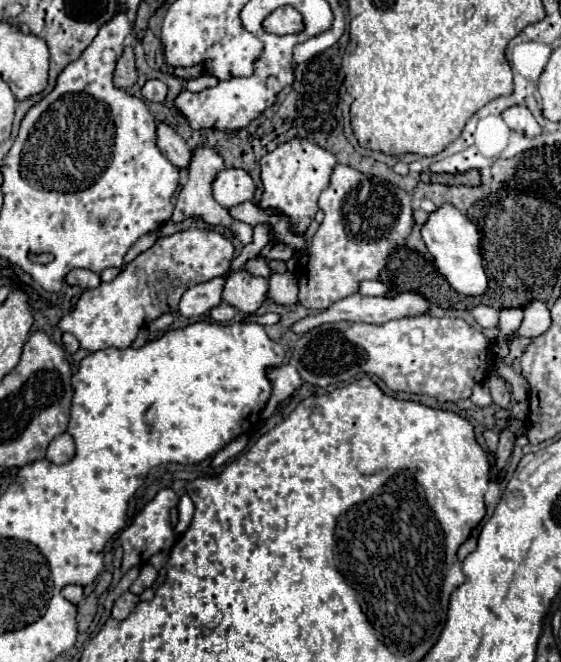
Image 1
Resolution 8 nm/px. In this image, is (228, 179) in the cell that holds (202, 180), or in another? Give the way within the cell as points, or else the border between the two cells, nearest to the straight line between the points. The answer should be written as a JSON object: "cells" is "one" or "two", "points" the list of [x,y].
{"cells":"two","points":[[225,169],[222,170],[216,176],[216,179],[213,181],[212,188],[213,197],[216,199],[216,202],[220,204],[220,206],[229,209]]}

